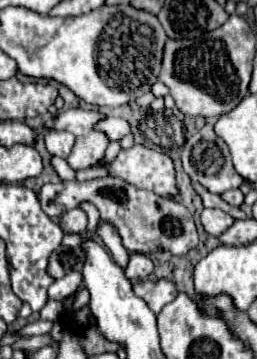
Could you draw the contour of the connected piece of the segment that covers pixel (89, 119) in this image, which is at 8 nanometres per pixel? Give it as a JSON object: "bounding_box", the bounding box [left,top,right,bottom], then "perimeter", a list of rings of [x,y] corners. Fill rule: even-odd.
{"bounding_box":[54,108,110,170],"perimeter":[[[82,108],[56,114],[54,128],[68,130],[76,136],[76,144],[68,156],[68,164],[74,170],[92,168],[104,158],[104,150],[108,148],[110,140],[104,132],[96,130],[96,124],[100,120],[104,120],[104,114]]]}

